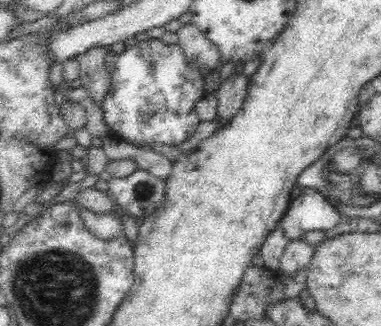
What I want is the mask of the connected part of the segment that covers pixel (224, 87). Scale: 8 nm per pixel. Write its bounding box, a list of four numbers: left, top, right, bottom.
[215,71,250,127]

